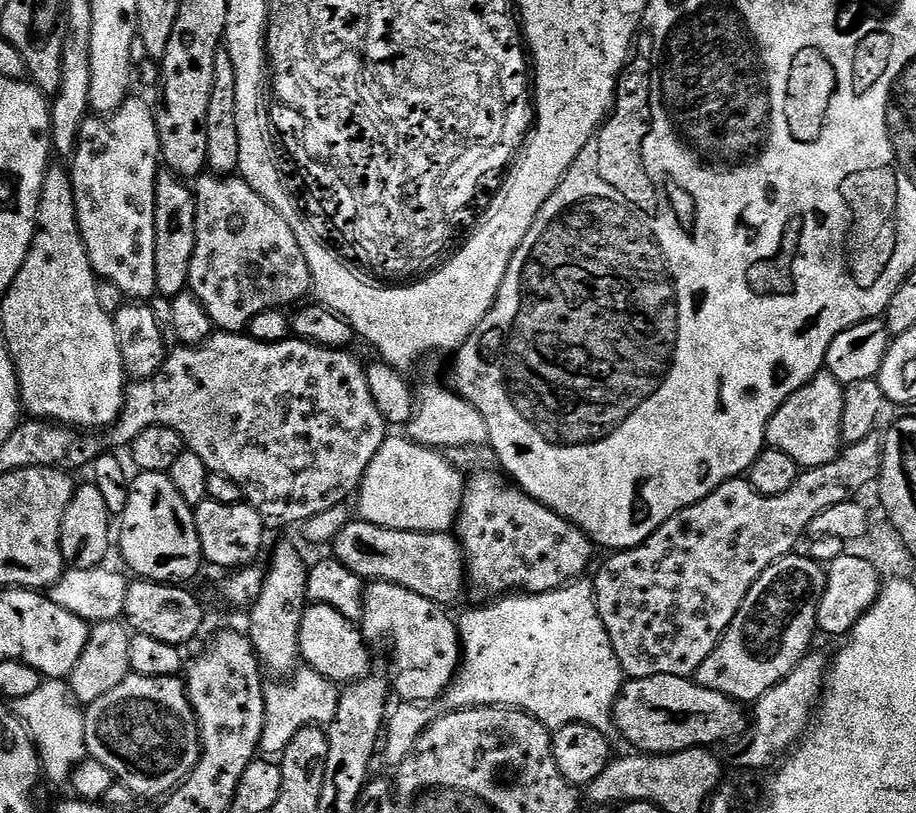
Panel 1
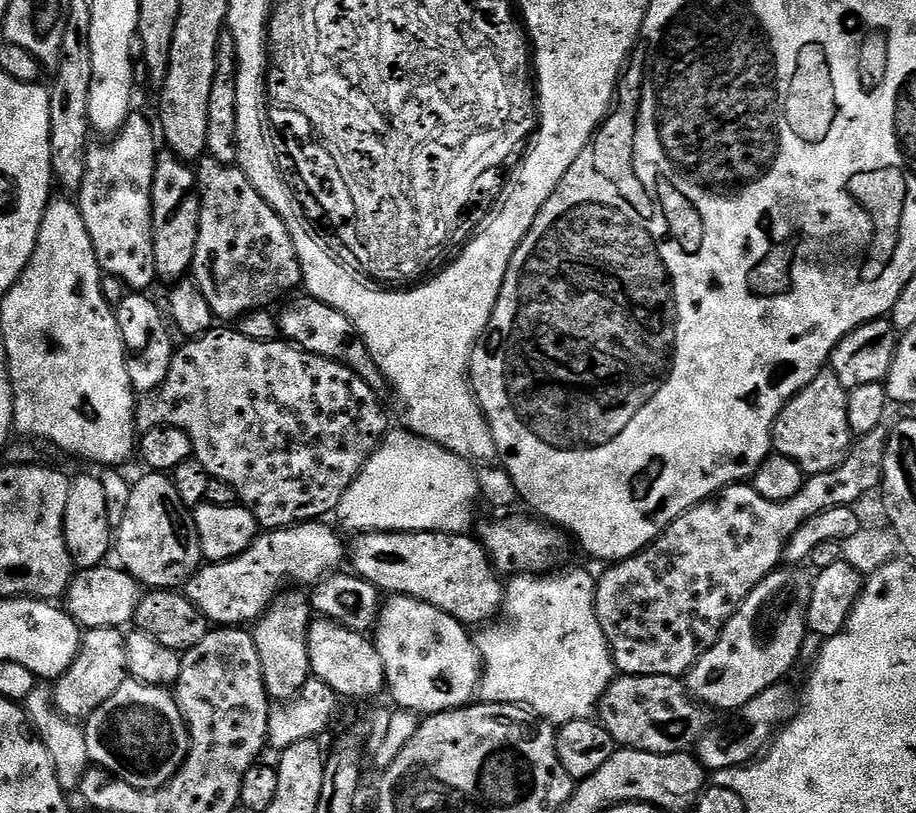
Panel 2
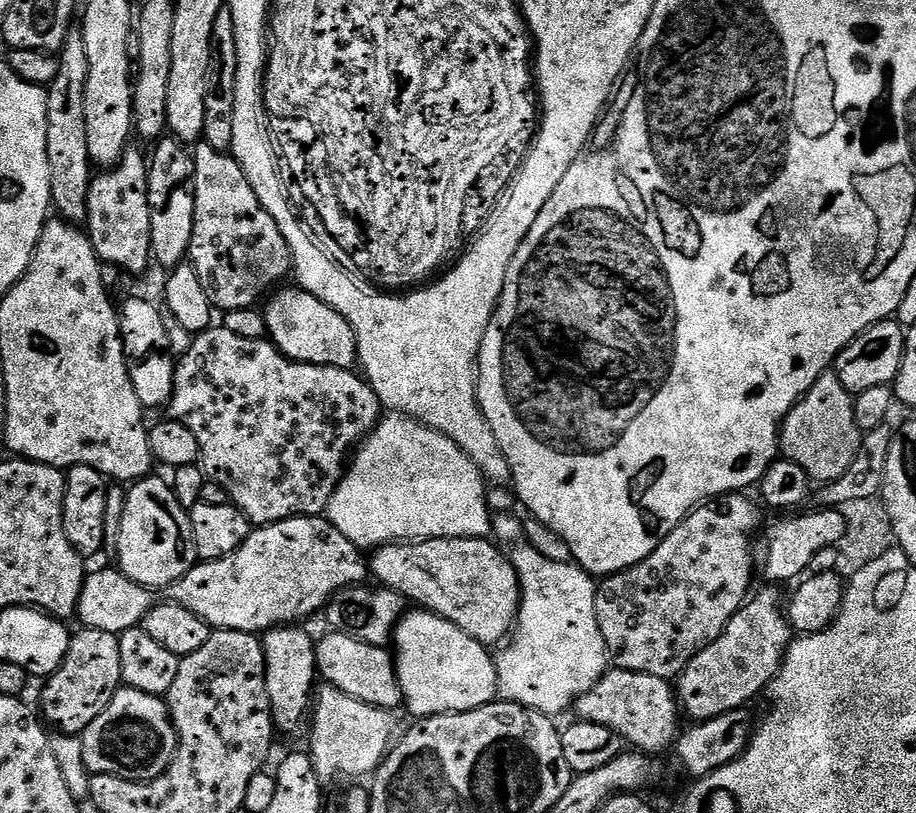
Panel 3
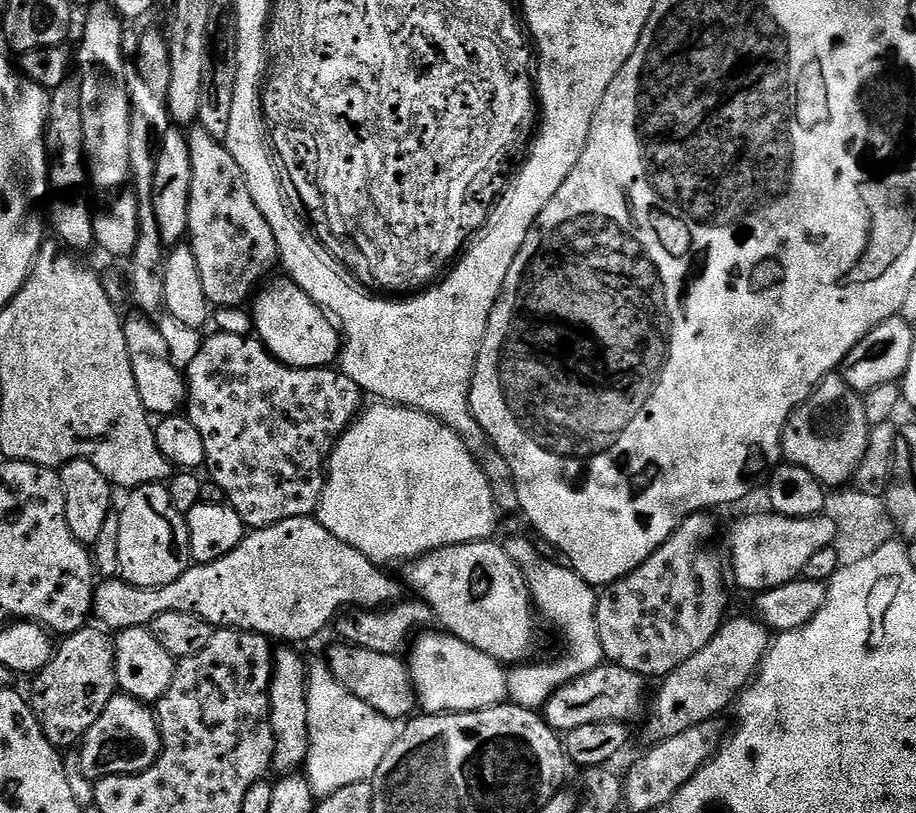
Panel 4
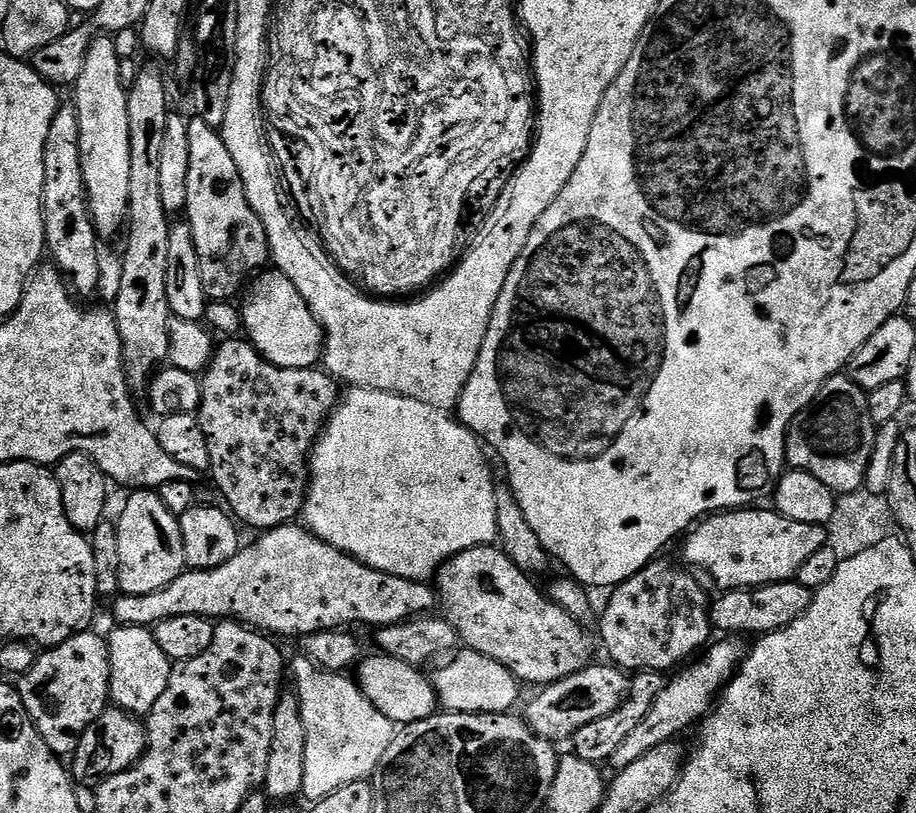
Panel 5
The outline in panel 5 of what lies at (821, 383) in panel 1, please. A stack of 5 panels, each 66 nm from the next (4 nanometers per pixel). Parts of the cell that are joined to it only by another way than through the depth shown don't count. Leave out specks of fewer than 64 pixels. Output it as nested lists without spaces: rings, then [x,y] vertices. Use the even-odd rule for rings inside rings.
[[[846,374],[831,376],[822,390],[818,390],[814,402],[810,402],[810,406],[806,406],[790,422],[784,451],[787,463],[797,472],[814,474],[818,482],[830,486],[830,490],[837,494],[861,491],[864,487],[864,475],[870,466],[870,454],[874,454],[877,427],[870,418],[868,393]]]

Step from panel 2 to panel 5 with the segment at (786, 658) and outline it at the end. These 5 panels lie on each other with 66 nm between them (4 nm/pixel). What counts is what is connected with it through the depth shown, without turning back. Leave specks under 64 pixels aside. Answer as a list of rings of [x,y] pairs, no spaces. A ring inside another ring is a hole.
[[[728,634],[720,639],[724,640],[717,639],[703,655],[693,659],[687,666],[681,667],[665,683],[662,694],[658,694],[658,698],[654,698],[654,706],[650,706],[650,714],[646,714],[641,724],[622,741],[622,746],[614,750],[610,761],[611,767],[614,766],[613,769],[619,770],[630,766],[630,762],[635,762],[637,758],[642,758],[642,754],[654,750],[654,746],[673,743],[687,728],[695,729],[712,711],[720,693],[736,675],[736,670],[746,655],[746,644],[740,641],[743,639],[739,635]]]

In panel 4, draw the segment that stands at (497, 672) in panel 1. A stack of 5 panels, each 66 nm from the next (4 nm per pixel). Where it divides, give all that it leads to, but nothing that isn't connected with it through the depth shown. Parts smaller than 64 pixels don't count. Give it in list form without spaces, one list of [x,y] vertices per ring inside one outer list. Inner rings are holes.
[[[512,536],[509,540],[505,539],[503,545],[506,554],[510,554],[510,558],[514,558],[514,562],[519,564],[524,572],[535,611],[543,619],[545,616],[554,627],[560,628],[561,634],[564,635],[564,644],[568,647],[561,660],[552,660],[549,664],[524,662],[508,672],[508,696],[511,703],[540,710],[563,684],[569,684],[574,678],[605,663],[602,638],[598,638],[596,621],[598,592],[573,568],[568,567],[567,563],[555,564],[552,560],[543,560],[539,550],[524,536]]]

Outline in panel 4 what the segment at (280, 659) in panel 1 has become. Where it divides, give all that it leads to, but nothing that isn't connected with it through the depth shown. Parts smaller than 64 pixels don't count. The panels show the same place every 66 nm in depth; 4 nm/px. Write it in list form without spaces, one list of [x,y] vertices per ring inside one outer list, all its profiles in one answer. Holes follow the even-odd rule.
[[[280,646],[272,658],[272,681],[270,682],[270,730],[274,734],[274,758],[271,771],[276,774],[292,774],[308,763],[308,727],[306,726],[306,690],[308,689],[308,666],[295,647]]]

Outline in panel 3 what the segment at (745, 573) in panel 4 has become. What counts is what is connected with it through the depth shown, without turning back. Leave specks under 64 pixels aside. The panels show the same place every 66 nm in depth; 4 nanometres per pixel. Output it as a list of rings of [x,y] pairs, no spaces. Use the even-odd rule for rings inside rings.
[[[823,506],[815,509],[817,512],[808,512],[805,516],[792,514],[789,520],[780,520],[768,528],[768,541],[764,544],[764,556],[762,552],[762,572],[769,585],[781,586],[787,580],[795,581],[803,577],[809,571],[808,563],[818,550],[835,548],[842,541],[846,532],[846,519],[840,510],[825,508]]]

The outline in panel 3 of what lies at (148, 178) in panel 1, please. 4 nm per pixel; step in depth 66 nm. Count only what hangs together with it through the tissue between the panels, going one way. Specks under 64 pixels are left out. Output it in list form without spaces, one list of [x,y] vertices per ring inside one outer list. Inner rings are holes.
[[[135,146],[124,149],[119,162],[93,175],[86,198],[86,231],[96,257],[105,265],[113,264],[124,272],[144,272],[153,263],[150,242],[150,198],[148,197],[148,161]]]

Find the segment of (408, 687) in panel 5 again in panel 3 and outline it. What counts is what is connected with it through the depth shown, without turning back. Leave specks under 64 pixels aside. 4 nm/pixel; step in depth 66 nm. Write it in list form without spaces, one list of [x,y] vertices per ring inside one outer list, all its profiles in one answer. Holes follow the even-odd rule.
[[[329,631],[328,636],[315,641],[316,671],[325,685],[342,690],[342,694],[350,694],[350,698],[358,698],[358,702],[366,702],[375,708],[393,710],[404,703],[404,695],[396,677],[396,661],[387,647],[366,646],[366,642],[357,642],[354,638],[346,638],[346,634]]]

